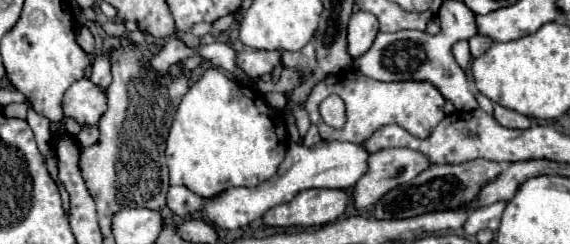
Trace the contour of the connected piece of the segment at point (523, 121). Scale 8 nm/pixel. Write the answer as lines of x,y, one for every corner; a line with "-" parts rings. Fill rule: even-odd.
501,104
493,106
493,116
505,128
529,128
529,118
527,116
519,114
515,110
509,110
509,108
501,106

